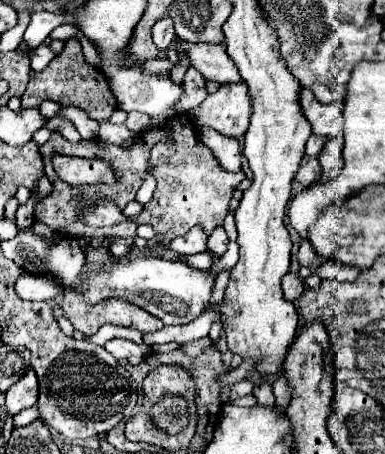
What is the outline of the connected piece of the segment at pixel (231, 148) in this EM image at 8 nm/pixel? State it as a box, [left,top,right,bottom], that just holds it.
[200,128,242,172]

